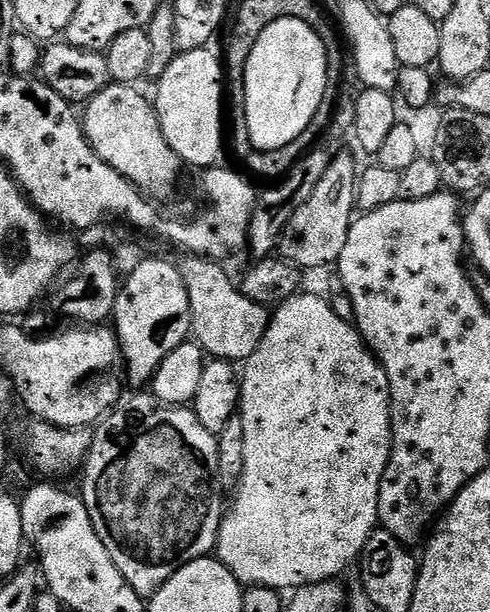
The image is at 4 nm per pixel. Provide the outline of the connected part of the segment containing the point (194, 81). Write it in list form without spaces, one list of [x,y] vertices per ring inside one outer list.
[[[213,48],[197,49],[187,53],[178,53],[174,62],[168,66],[162,76],[157,78],[158,94],[153,94],[152,104],[158,112],[160,127],[164,131],[164,139],[168,139],[168,147],[176,151],[176,155],[187,166],[199,165],[205,171],[217,166],[224,149],[224,65],[213,53]]]

